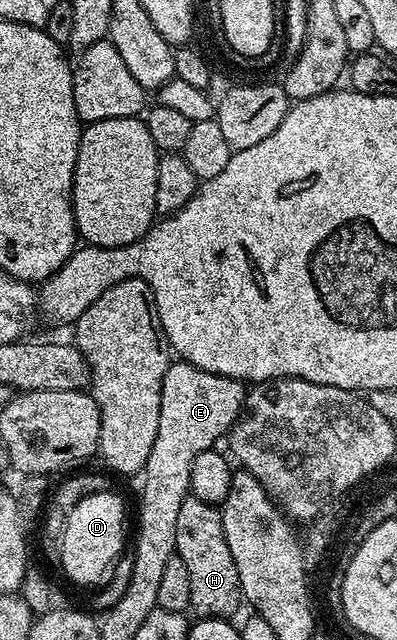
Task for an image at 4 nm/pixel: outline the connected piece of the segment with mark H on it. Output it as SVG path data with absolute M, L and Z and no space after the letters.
M189 494L178 510L178 530L176 531L176 555L186 562L190 574L190 608L200 618L219 616L232 618L242 605L238 566L234 566L234 554L226 546L226 534L222 526L220 508L202 502Z

